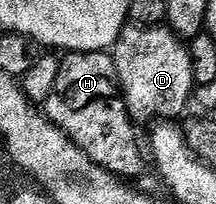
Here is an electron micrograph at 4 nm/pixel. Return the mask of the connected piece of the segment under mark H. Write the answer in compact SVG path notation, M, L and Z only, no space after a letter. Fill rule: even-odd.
M67 53L61 59L55 87L44 103L44 113L52 120L52 124L63 130L93 162L103 166L108 173L115 174L123 180L135 180L134 178L145 172L146 162L142 159L142 150L138 147L138 134L134 131L136 123L130 116L126 99L122 97L122 87L118 85L118 69L109 53Z

